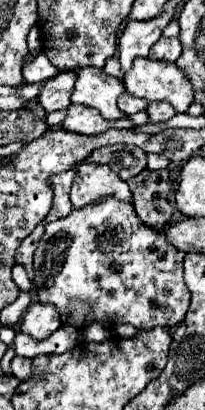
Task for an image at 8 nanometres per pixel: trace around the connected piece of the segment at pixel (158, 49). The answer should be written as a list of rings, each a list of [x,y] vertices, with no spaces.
[[[162,37],[162,39],[150,49],[150,55],[148,55],[148,57],[154,59],[154,61],[170,61],[170,63],[174,63],[180,55],[182,55],[182,45],[180,45],[178,37],[170,37],[170,39]]]

